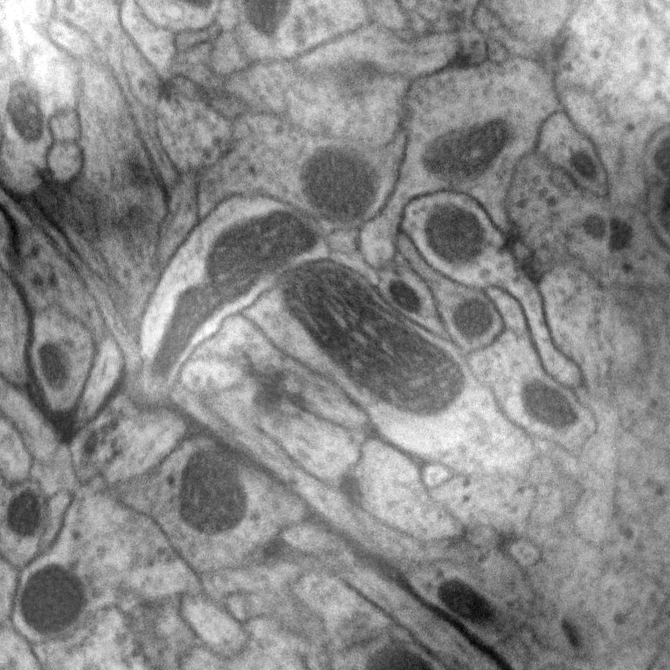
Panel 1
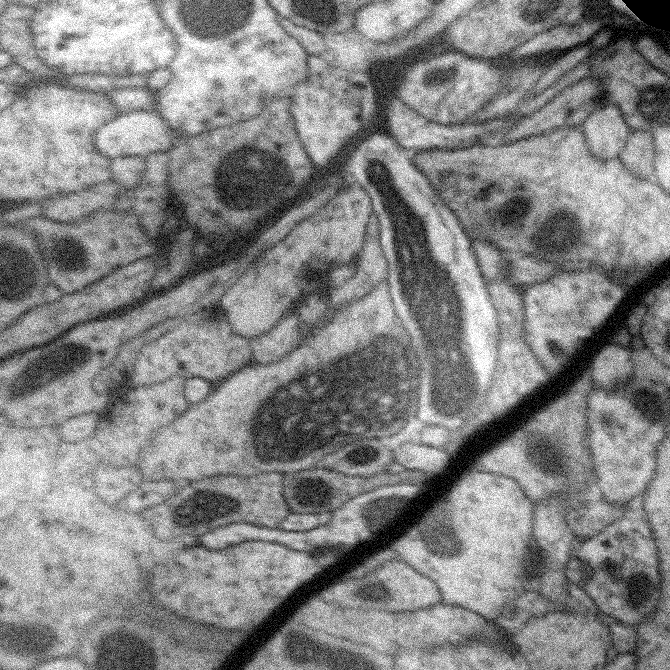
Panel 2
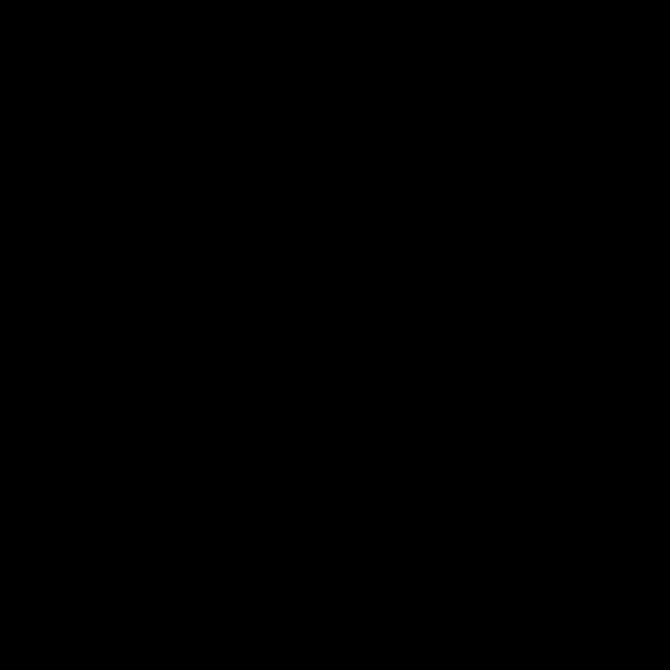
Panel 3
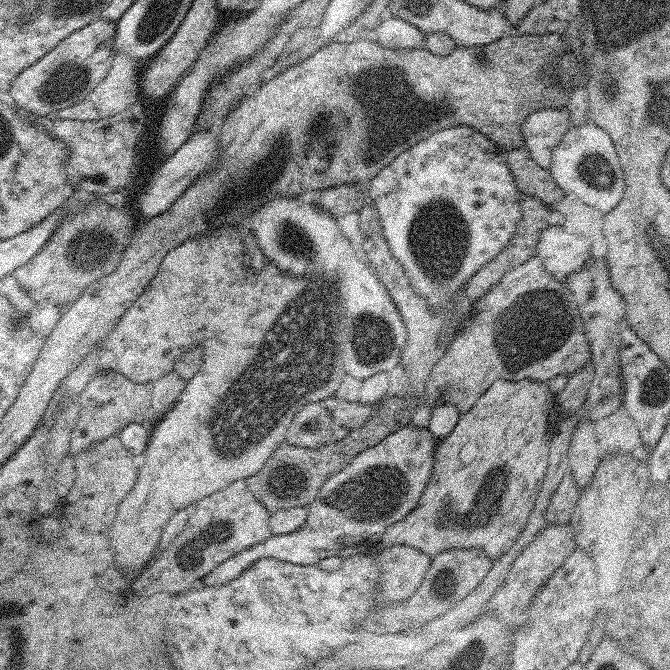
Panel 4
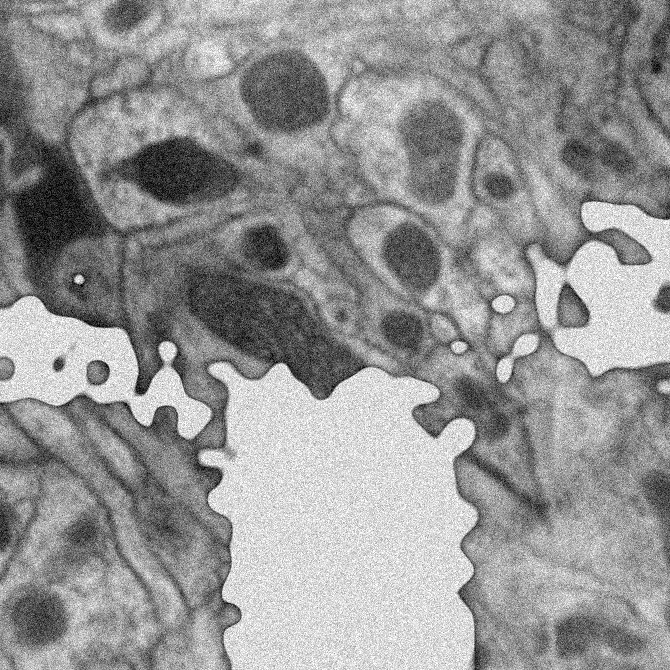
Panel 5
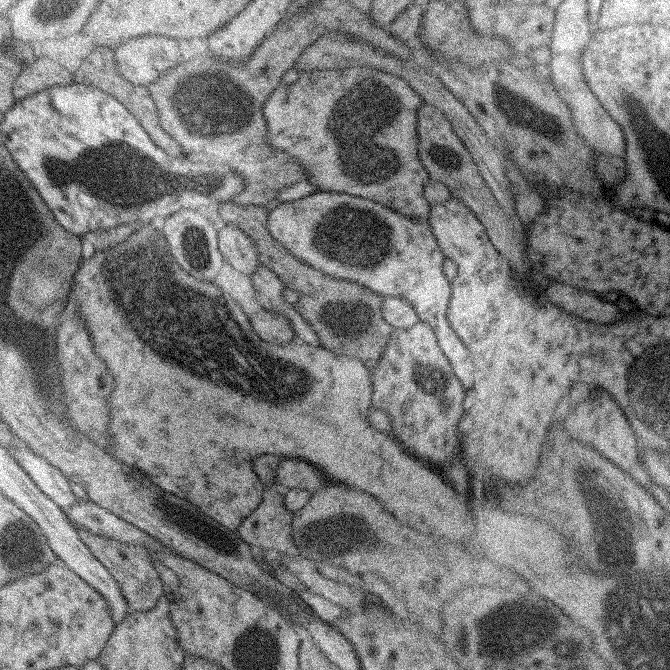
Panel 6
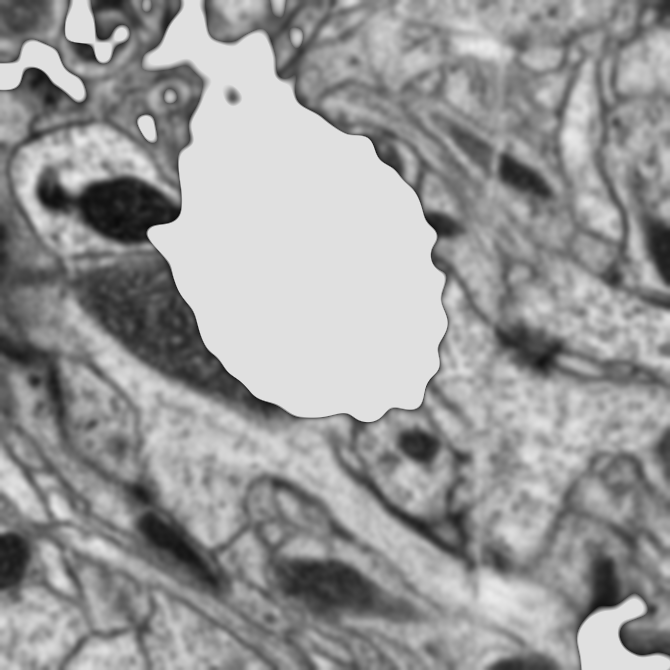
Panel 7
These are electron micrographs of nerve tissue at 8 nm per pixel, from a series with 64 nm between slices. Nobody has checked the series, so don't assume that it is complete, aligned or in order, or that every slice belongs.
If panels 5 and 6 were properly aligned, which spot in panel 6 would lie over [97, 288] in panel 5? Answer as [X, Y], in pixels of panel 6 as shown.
[47, 298]

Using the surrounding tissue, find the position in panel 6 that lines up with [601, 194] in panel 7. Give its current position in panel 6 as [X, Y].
[598, 114]

